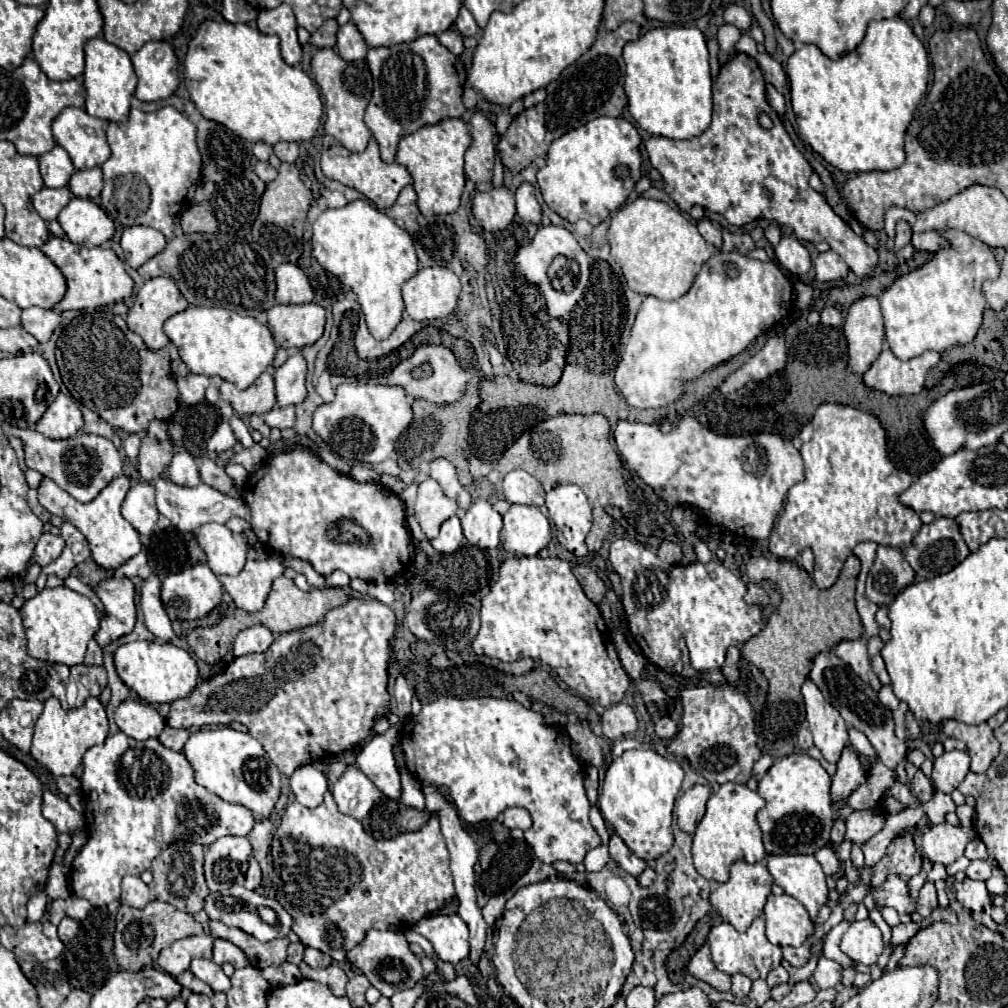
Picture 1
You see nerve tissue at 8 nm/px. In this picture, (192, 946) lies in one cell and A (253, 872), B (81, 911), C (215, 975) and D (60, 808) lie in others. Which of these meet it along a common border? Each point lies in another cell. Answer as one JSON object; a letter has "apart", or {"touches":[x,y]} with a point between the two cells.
{"A":"apart","B":"apart","C":{"touches":[198,957]},"D":"apart"}

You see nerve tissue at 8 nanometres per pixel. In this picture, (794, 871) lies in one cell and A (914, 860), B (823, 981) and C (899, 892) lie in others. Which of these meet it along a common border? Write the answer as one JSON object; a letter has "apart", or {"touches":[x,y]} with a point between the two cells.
{"A":"apart","B":"apart","C":"apart"}

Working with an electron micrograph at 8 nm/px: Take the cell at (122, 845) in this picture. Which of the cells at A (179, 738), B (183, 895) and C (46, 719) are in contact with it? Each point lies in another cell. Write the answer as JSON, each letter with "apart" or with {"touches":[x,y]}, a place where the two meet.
{"A":{"touches":[168,747]},"B":{"touches":[171,842]},"C":{"touches":[91,747]}}

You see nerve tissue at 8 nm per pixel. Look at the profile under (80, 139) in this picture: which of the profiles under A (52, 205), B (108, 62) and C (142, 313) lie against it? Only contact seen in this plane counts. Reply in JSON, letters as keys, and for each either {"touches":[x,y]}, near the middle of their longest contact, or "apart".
{"A":"apart","B":{"touches":[95,116]},"C":"apart"}

